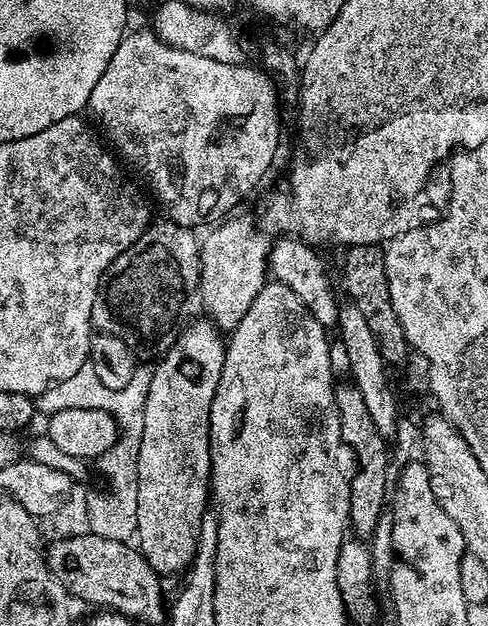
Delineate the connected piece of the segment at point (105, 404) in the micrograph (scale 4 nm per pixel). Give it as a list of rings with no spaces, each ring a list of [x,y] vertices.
[[[88,361],[85,365],[57,385],[51,386],[36,398],[36,408],[40,414],[49,417],[53,413],[66,409],[101,409],[114,417],[119,436],[113,445],[98,456],[95,466],[103,475],[111,491],[104,496],[99,491],[90,490],[86,497],[87,523],[90,534],[105,537],[106,540],[128,542],[137,533],[137,456],[145,425],[145,401],[148,400],[148,391],[152,381],[153,369],[147,365],[136,366],[133,378],[124,388],[108,389],[101,384],[97,371]]]

